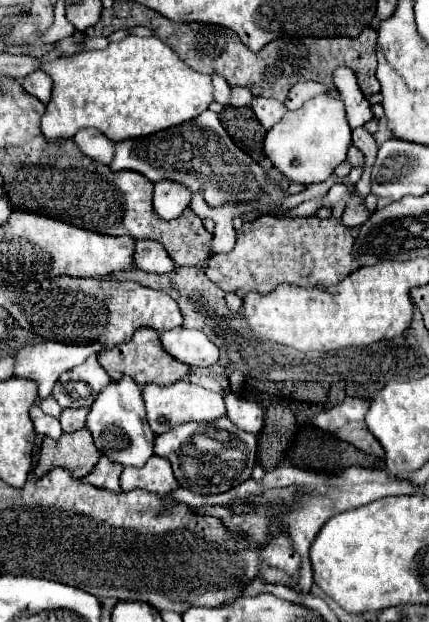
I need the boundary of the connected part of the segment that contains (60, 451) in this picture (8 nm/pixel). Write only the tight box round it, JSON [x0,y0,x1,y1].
[33,427,101,479]

